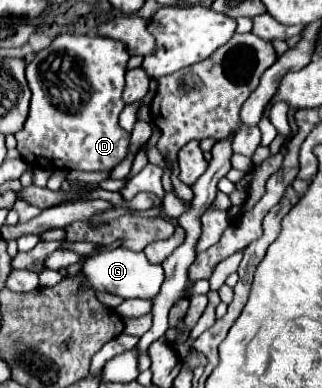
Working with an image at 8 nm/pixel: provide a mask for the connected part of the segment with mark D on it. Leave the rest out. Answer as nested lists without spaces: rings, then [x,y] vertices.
[[[58,35],[48,49],[36,53],[34,61],[30,61],[30,65],[26,67],[26,79],[32,91],[30,113],[22,131],[16,133],[18,151],[30,167],[110,171],[126,157],[130,133],[126,133],[118,125],[118,115],[124,109],[122,89],[124,89],[124,73],[126,73],[128,57],[130,55],[122,43],[96,35],[92,37]]]

